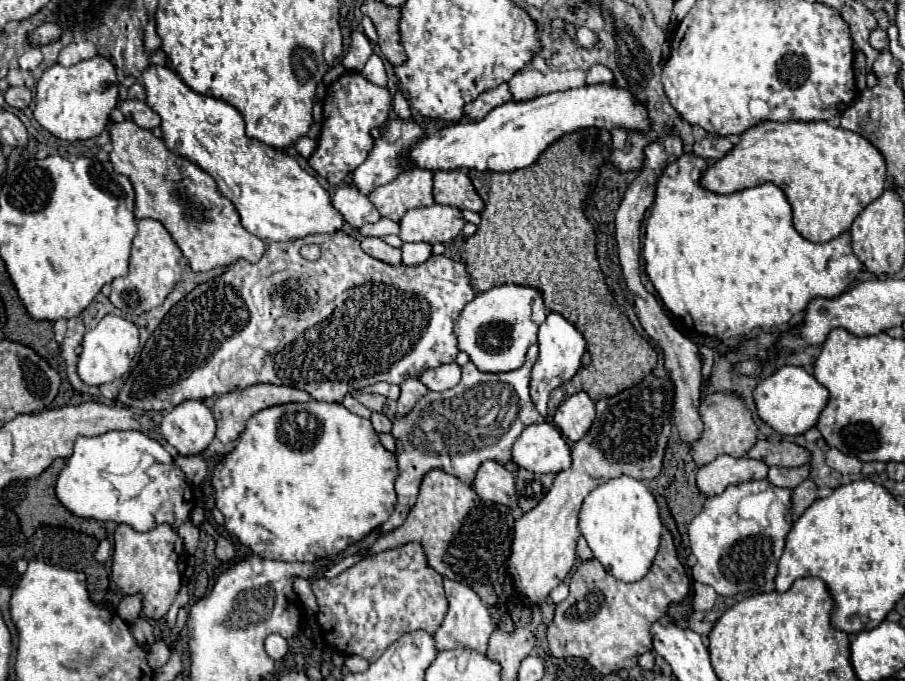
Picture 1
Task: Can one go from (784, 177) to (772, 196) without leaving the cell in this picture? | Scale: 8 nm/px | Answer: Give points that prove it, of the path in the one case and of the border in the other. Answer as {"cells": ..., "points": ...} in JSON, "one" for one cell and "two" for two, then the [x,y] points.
{"cells":"two","points":[[733,194],[742,191],[742,189],[757,187],[764,183],[774,183],[774,185],[777,185],[784,191],[792,206],[792,221],[795,229]]}

